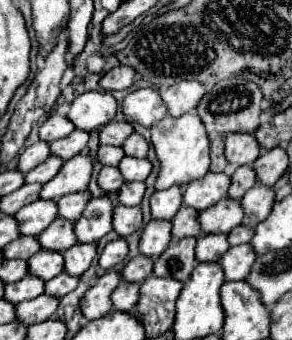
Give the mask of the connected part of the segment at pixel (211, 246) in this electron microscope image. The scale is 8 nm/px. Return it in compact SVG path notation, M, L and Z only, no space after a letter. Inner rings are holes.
M219 233L201 235L197 239L195 257L197 257L197 261L219 261L227 253L229 247L231 245L227 241L227 235L219 235Z

